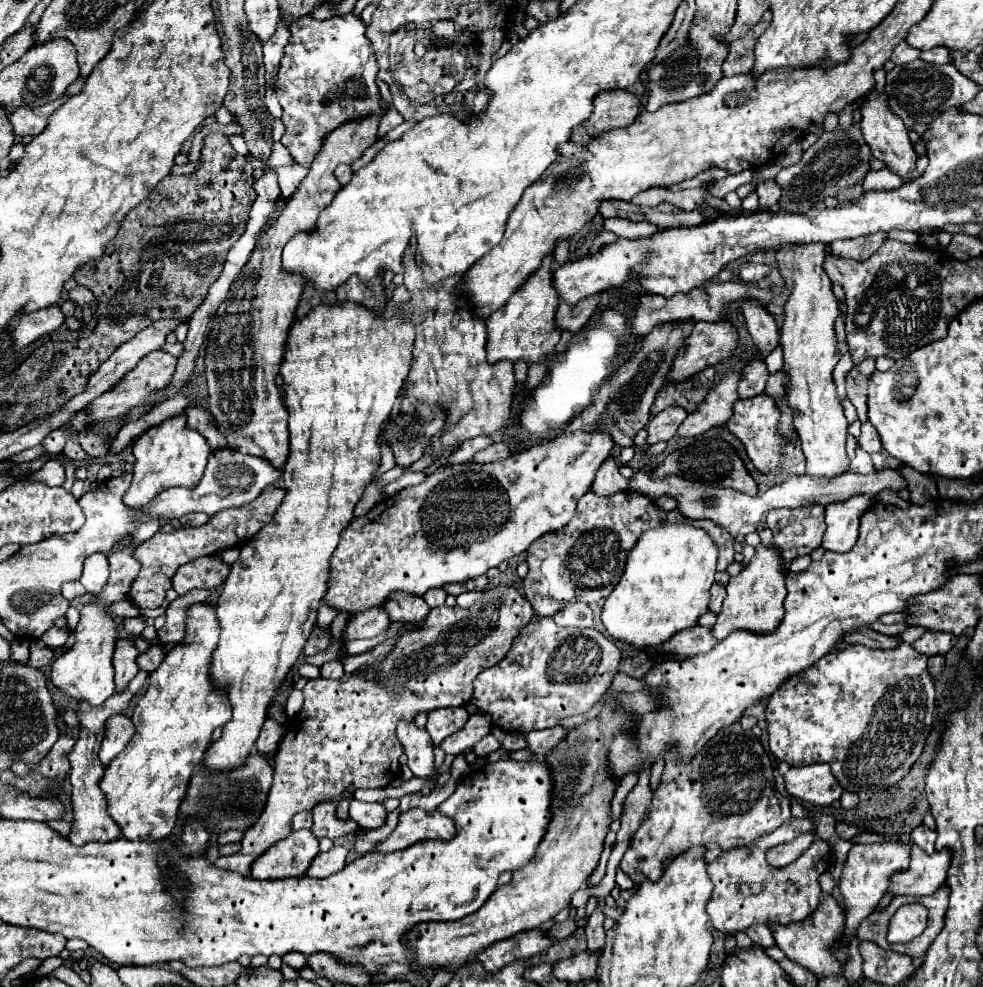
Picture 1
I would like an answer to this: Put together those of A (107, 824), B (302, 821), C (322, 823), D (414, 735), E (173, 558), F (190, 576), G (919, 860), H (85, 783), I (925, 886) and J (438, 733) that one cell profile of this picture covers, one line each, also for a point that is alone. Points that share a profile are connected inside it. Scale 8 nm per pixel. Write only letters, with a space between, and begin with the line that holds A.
A H
B
C
D
E
F
G I
J

